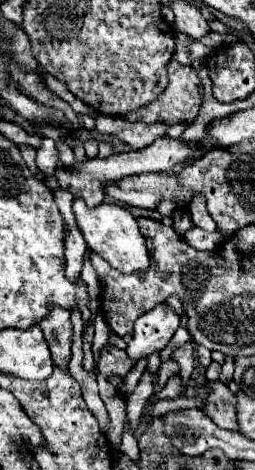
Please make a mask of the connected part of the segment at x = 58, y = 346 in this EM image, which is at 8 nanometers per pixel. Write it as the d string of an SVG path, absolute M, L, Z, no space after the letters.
M56 309L40 321L40 329L44 331L44 337L50 345L50 353L54 359L54 365L60 369L68 367L70 361L70 345L72 345L72 323L70 313L66 309Z

